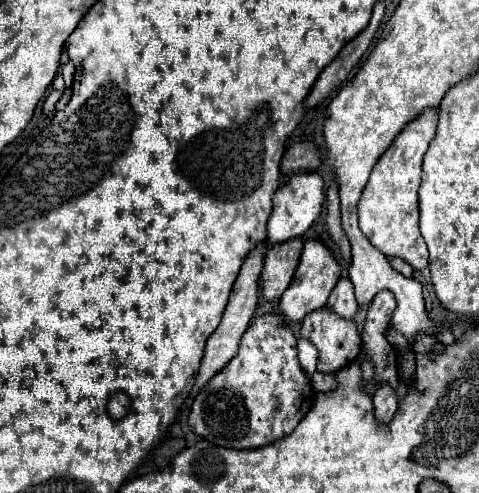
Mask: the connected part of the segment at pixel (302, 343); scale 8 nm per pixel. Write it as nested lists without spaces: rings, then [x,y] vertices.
[[[299,340],[297,348],[299,348],[301,368],[305,370],[307,378],[311,378],[315,372],[315,366],[317,366],[317,350],[313,348],[313,344],[309,344],[309,340]]]

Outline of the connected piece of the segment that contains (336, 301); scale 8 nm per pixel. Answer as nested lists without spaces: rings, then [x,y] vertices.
[[[341,278],[335,288],[331,290],[331,296],[327,300],[327,308],[331,312],[335,312],[337,316],[345,318],[345,320],[353,320],[355,312],[357,312],[357,302],[353,296],[353,284],[349,278]]]

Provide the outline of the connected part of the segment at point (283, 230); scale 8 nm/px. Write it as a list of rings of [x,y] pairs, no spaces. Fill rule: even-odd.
[[[297,174],[289,182],[277,188],[273,194],[273,212],[267,222],[267,240],[269,244],[281,244],[305,234],[315,218],[321,214],[323,206],[323,180],[319,174]]]

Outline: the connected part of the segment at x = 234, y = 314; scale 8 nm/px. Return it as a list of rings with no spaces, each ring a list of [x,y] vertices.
[[[259,244],[255,248],[255,252],[251,252],[247,258],[245,258],[245,264],[237,276],[237,282],[233,284],[233,290],[231,290],[231,296],[229,296],[229,302],[227,302],[227,308],[223,312],[223,320],[221,324],[217,326],[217,330],[209,336],[207,340],[207,348],[205,348],[205,354],[201,358],[201,366],[199,366],[199,372],[195,376],[195,384],[191,388],[191,394],[187,400],[193,400],[201,388],[205,386],[205,382],[209,382],[217,372],[221,372],[221,368],[227,364],[227,360],[231,360],[235,354],[237,354],[237,348],[239,348],[239,340],[241,336],[245,334],[245,330],[249,328],[251,324],[251,318],[253,318],[253,312],[255,312],[255,306],[257,306],[257,288],[259,288],[259,274],[261,274],[261,260],[263,260],[263,254],[265,254],[265,244]]]

